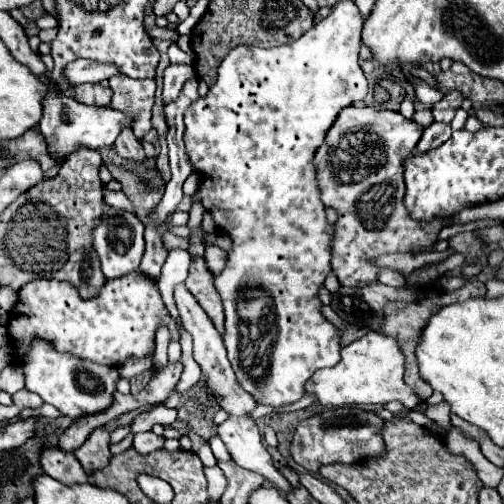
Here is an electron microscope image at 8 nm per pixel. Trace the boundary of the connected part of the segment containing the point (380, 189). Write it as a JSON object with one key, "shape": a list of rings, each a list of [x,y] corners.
{"shape":[[[347,107],[329,129],[325,143],[315,155],[321,201],[339,215],[335,223],[335,241],[331,267],[343,287],[373,285],[379,267],[371,261],[387,253],[409,253],[429,249],[439,241],[439,231],[453,217],[435,217],[435,221],[415,221],[405,205],[403,161],[413,155],[423,135],[423,127],[407,121],[401,113],[381,107]]]}

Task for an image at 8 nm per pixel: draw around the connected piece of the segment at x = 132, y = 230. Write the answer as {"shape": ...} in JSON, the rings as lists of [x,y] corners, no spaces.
{"shape":[[[107,207],[105,209],[105,215],[103,219],[99,221],[99,225],[95,227],[95,251],[99,253],[99,259],[101,259],[101,269],[103,269],[103,275],[105,279],[115,279],[115,277],[123,277],[131,271],[137,271],[139,267],[139,261],[143,257],[143,247],[145,247],[145,241],[143,241],[143,223],[131,215],[131,213],[125,213],[125,211],[117,211],[113,207]]]}

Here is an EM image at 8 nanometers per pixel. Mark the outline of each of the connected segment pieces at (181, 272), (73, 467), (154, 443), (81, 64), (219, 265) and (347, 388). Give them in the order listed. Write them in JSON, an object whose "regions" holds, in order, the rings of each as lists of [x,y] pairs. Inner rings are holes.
{"regions":[[[[181,249],[171,251],[165,259],[165,263],[163,263],[161,277],[159,277],[159,283],[157,283],[167,311],[171,313],[171,317],[175,317],[175,321],[179,321],[181,329],[183,329],[183,321],[181,321],[181,317],[177,313],[177,307],[173,303],[173,287],[187,279],[189,263],[191,263],[191,255],[187,251],[181,251]]],[[[51,447],[43,451],[41,467],[45,475],[57,479],[63,485],[79,485],[89,481],[87,473],[79,465],[79,461],[73,457],[73,453],[65,453],[59,447]]],[[[153,431],[149,433],[137,433],[133,437],[133,447],[137,453],[151,453],[151,451],[157,451],[157,449],[163,449],[163,441],[165,437],[157,437]]],[[[87,59],[73,61],[71,65],[65,67],[65,77],[71,85],[101,83],[115,75],[119,75],[119,69],[115,69],[115,65],[101,65],[99,61],[87,61]]],[[[207,245],[203,259],[205,259],[205,265],[209,267],[209,271],[217,277],[217,275],[221,273],[221,269],[225,267],[225,261],[227,261],[227,251],[223,251],[223,249],[215,247],[215,245]]],[[[367,333],[361,339],[349,343],[341,351],[341,361],[331,369],[319,369],[307,381],[307,393],[315,395],[319,405],[379,405],[387,401],[399,401],[405,409],[415,409],[423,403],[421,397],[403,381],[405,357],[399,343],[383,333]]]]}

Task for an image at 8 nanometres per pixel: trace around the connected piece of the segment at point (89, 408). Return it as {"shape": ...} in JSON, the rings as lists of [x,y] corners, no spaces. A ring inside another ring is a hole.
{"shape":[[[39,337],[31,341],[31,349],[23,357],[23,373],[25,373],[25,387],[37,393],[45,403],[57,407],[71,421],[79,419],[81,415],[93,415],[107,409],[113,401],[115,381],[119,379],[115,367],[83,361],[71,357],[71,353],[59,353],[57,349],[53,349],[49,341],[43,341]]]}

